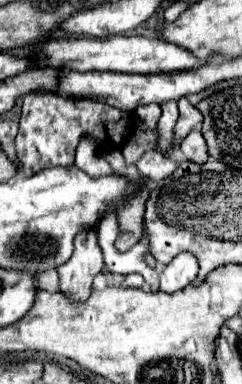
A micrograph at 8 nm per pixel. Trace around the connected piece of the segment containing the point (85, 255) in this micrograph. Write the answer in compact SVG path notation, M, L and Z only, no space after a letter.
M87 229L75 237L73 257L57 267L61 275L61 291L75 301L85 301L91 293L93 277L103 269L101 247L97 243L97 231Z

